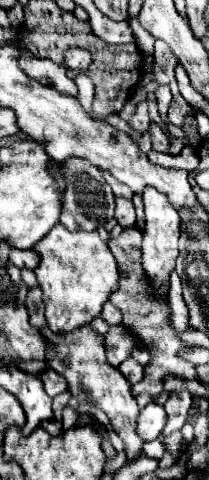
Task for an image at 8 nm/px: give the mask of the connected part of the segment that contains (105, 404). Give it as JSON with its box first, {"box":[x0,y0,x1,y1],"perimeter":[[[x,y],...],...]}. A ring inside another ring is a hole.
{"box":[48,327,144,461],"perimeter":[[[80,327],[76,333],[78,337],[68,337],[68,343],[58,345],[60,357],[58,361],[48,361],[48,367],[60,373],[68,381],[68,389],[72,397],[76,397],[80,403],[90,401],[108,415],[110,427],[124,441],[124,453],[128,461],[134,461],[142,455],[144,441],[136,435],[138,405],[136,405],[136,399],[132,397],[130,383],[124,379],[124,375],[118,369],[108,365],[106,351],[104,351],[104,339],[100,335],[96,335],[90,327]]]}

